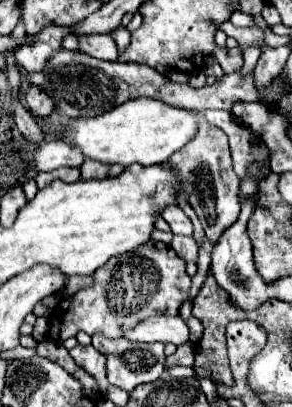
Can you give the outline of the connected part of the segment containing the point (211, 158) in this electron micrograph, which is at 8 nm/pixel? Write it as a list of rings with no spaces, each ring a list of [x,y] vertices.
[[[197,112],[197,114],[199,114],[197,138],[193,138],[187,146],[183,146],[183,150],[175,152],[169,158],[169,164],[179,172],[183,190],[189,198],[191,208],[197,212],[197,216],[205,228],[207,240],[211,244],[215,244],[219,240],[219,236],[239,218],[241,204],[239,204],[239,198],[235,198],[235,194],[239,192],[239,178],[233,172],[227,136],[219,128],[209,126],[201,112]]]

